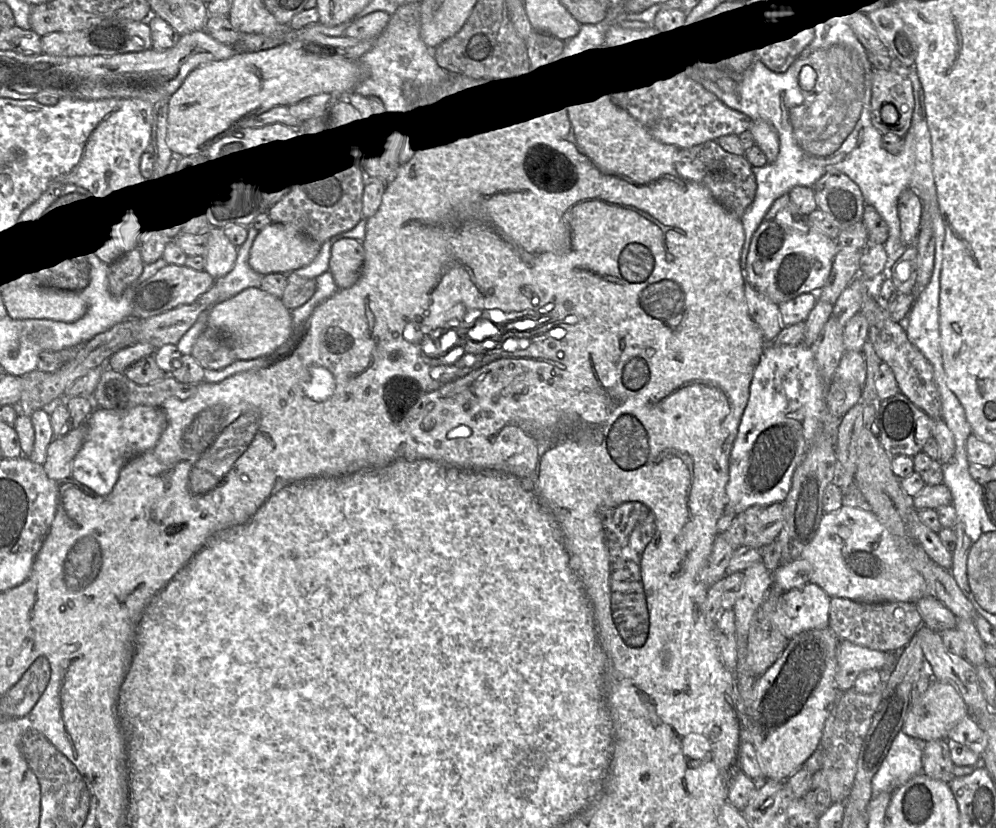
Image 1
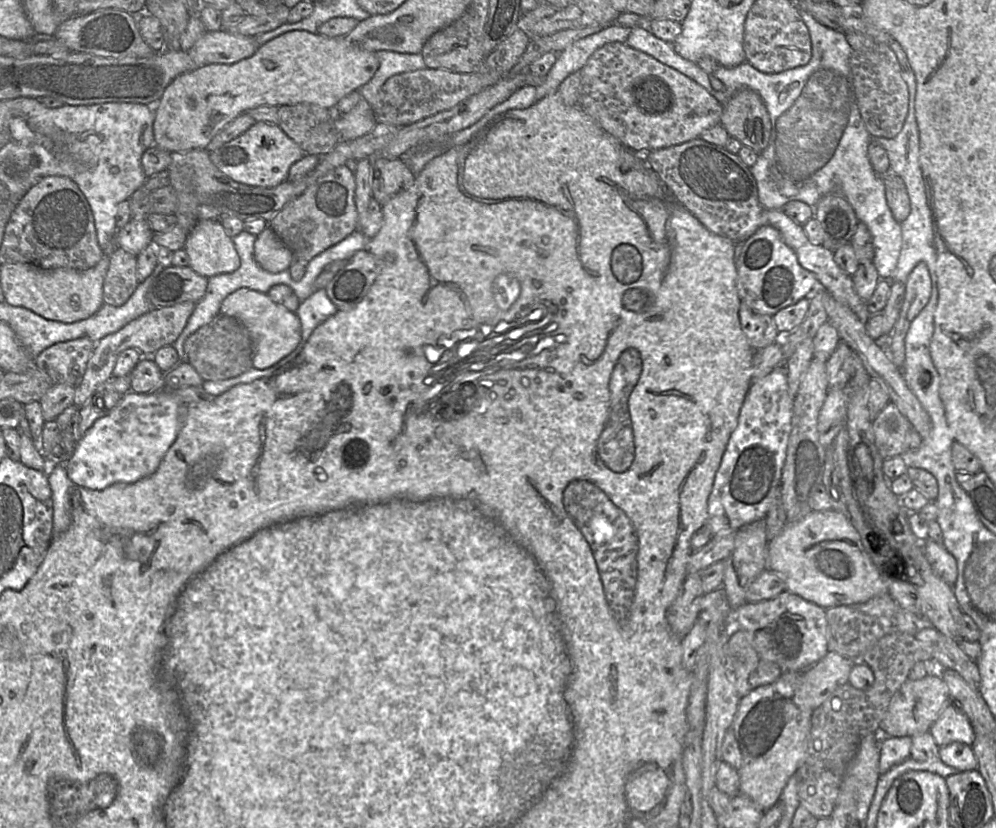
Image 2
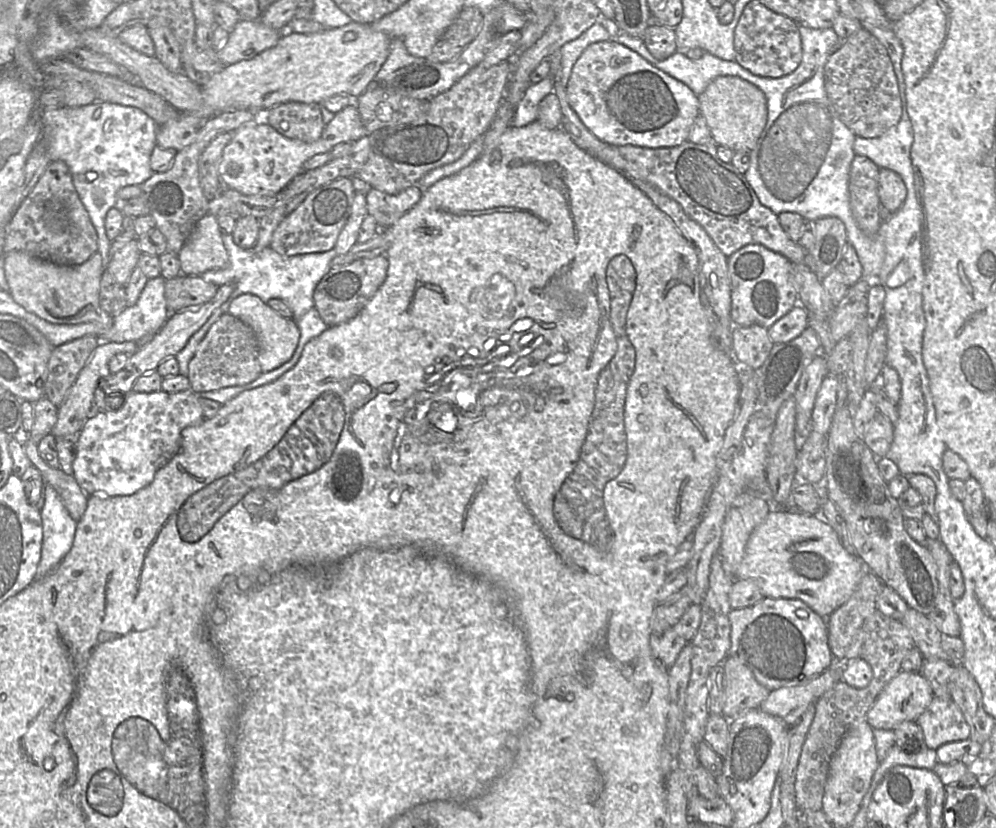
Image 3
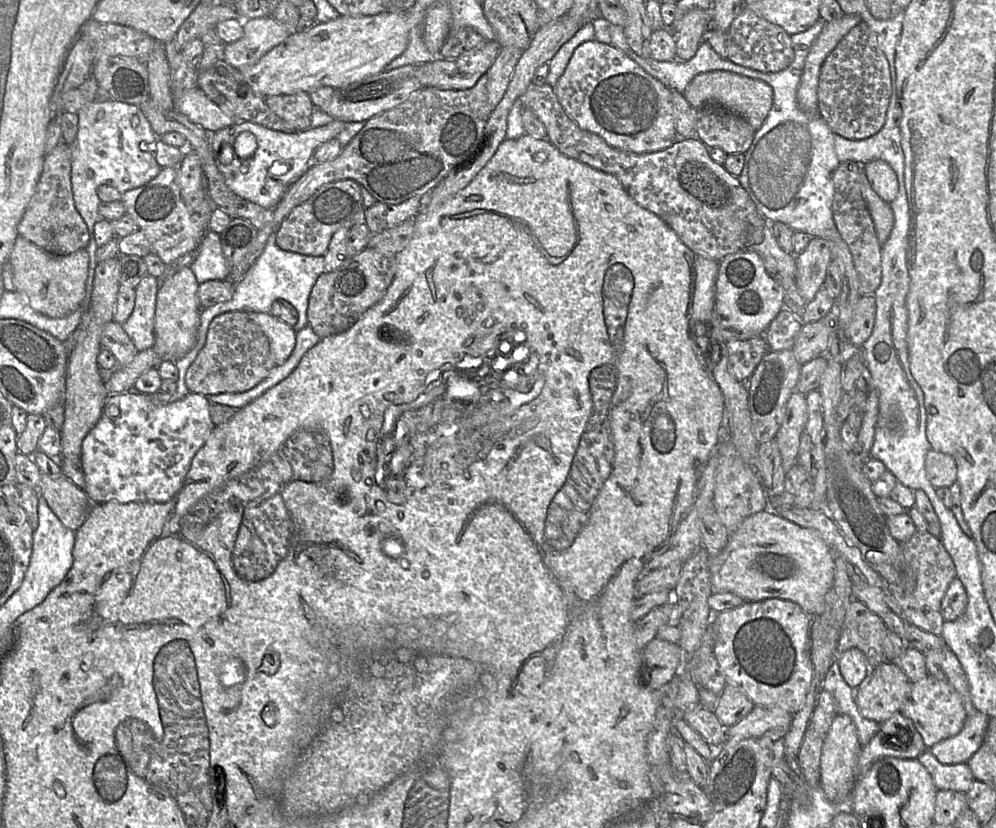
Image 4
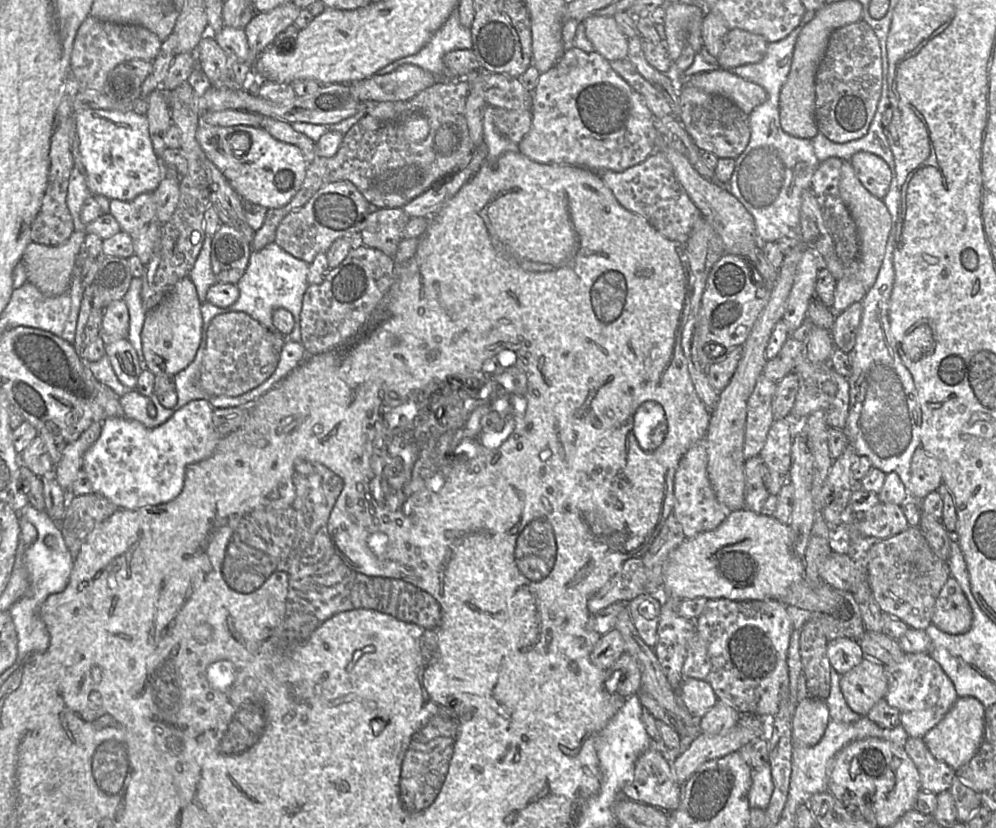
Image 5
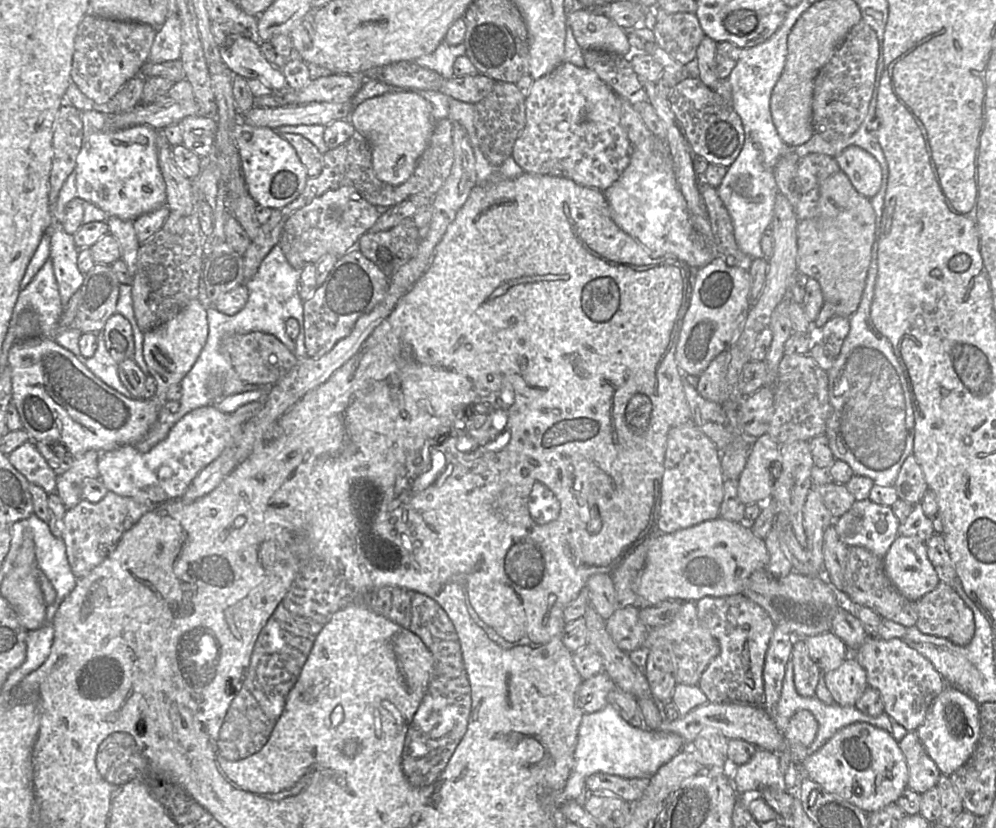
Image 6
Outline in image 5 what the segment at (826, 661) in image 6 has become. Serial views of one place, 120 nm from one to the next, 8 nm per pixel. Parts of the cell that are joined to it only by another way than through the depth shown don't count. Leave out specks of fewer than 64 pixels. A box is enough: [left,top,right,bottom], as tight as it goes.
[827,638,865,675]

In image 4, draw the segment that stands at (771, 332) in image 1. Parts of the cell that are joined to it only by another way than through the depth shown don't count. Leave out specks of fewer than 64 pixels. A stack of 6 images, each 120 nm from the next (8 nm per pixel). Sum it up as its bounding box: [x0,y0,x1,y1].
[726,334,768,381]

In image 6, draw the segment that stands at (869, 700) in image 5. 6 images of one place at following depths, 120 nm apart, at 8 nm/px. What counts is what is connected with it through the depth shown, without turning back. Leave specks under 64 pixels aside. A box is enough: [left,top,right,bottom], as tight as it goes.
[824,656,868,706]

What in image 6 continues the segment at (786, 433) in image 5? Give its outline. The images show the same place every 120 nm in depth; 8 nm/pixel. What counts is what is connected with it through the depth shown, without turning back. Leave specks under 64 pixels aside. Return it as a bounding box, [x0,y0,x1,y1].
[737,432,780,505]

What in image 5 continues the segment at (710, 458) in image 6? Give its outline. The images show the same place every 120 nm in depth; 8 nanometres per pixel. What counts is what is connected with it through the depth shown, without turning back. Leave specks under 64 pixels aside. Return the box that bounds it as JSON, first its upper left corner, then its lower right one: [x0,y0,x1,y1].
[672,436,728,538]

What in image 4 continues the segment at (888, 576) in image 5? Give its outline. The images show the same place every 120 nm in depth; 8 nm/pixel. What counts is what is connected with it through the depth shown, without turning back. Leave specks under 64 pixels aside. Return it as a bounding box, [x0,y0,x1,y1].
[886,531,956,635]

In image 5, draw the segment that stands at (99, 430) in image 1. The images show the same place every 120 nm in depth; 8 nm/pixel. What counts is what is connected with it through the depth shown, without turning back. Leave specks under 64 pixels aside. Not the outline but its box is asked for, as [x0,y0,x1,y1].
[83,400,221,510]

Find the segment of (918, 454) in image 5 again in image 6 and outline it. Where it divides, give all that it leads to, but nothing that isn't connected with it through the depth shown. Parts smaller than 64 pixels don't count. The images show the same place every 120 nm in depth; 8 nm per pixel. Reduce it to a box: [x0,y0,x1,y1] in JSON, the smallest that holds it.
[893,454,928,505]

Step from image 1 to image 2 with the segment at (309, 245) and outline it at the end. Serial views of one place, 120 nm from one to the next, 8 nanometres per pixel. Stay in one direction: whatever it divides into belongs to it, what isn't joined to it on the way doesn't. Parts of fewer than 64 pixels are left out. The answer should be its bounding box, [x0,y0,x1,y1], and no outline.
[254,225,293,273]

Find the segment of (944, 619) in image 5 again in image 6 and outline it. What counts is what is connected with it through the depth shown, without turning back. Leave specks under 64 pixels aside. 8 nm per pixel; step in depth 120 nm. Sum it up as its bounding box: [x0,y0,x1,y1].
[915,581,974,646]

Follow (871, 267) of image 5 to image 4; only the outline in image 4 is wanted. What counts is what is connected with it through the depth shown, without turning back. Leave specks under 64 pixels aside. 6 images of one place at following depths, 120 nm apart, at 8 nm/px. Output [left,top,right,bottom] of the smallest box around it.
[862,181,893,248]

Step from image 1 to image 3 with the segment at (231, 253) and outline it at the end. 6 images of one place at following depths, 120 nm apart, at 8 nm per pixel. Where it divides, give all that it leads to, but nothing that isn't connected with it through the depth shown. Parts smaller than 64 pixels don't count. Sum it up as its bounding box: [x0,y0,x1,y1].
[178,213,230,275]

